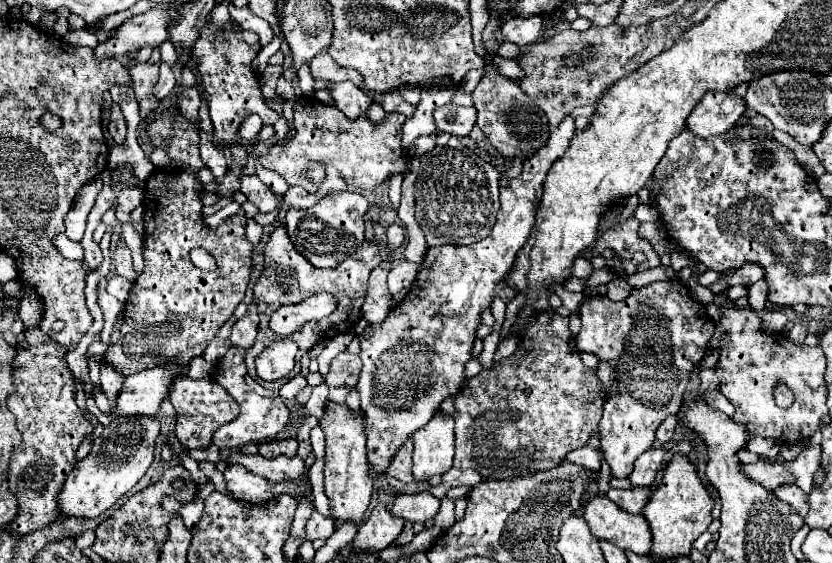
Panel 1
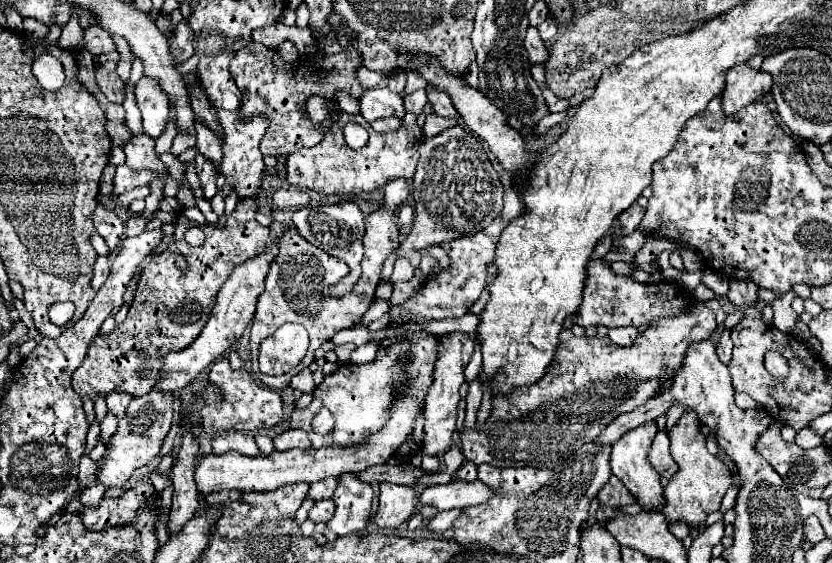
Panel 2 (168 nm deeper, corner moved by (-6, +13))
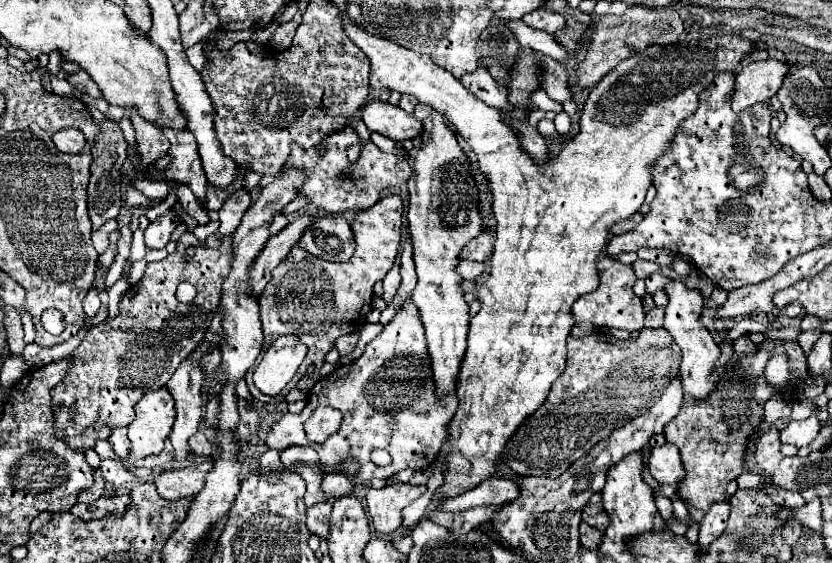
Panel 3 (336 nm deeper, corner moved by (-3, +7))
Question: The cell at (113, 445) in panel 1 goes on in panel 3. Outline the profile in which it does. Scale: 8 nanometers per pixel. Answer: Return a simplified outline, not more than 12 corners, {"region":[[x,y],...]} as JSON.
{"region":[[165,387],[145,393],[129,423],[127,463],[159,455],[175,421]]}

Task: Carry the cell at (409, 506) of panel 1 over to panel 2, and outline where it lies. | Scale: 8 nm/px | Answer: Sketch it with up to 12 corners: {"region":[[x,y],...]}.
{"region":[[456,479],[426,487],[420,503],[440,511],[486,503],[494,491],[484,483]]}

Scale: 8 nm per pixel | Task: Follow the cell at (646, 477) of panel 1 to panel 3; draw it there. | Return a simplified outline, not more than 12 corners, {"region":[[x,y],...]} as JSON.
{"region":[[671,443],[653,447],[649,473],[657,483],[685,477],[679,449]]}

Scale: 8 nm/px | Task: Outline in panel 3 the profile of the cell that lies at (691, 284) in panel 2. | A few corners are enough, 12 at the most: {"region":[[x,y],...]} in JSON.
{"region":[[653,273],[645,279],[646,291],[653,295],[671,280]]}

